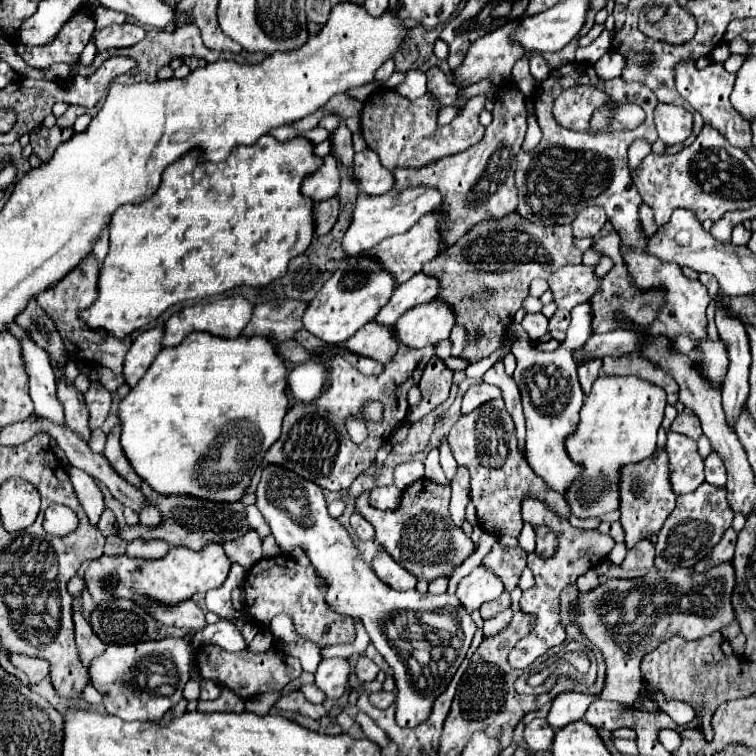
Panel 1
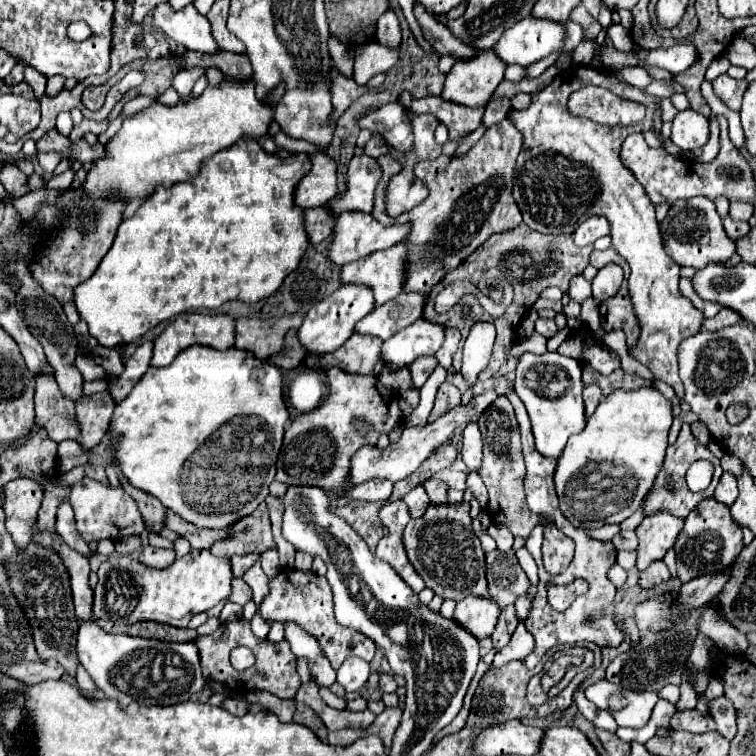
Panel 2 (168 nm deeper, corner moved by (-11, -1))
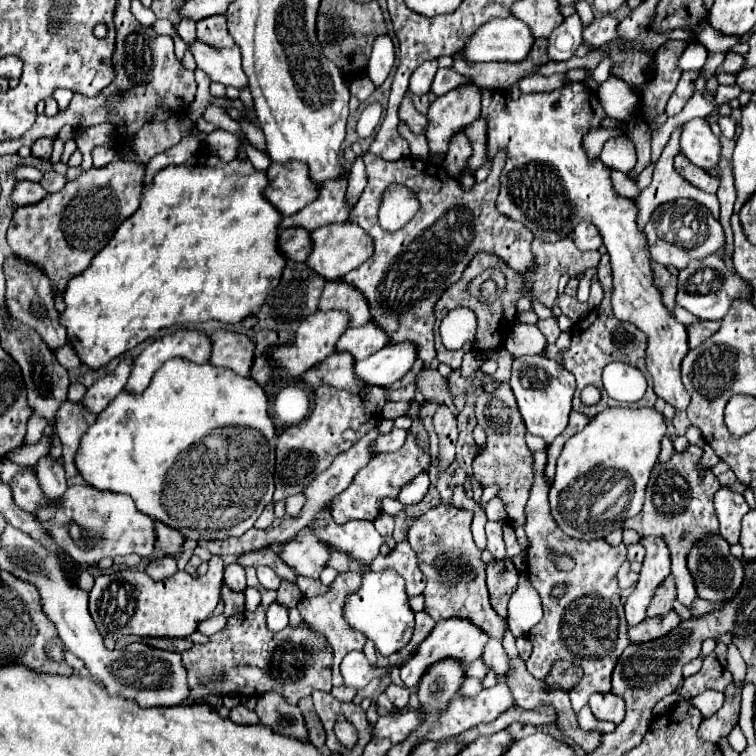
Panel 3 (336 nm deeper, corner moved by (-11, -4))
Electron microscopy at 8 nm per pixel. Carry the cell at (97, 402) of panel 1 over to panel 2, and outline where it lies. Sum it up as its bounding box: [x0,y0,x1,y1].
[76,391,116,449]

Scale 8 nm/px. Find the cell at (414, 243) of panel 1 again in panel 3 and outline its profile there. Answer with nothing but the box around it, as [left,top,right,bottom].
[318,280,370,328]

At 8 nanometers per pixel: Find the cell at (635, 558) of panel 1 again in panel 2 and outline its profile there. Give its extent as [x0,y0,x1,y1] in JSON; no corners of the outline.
[638,561,670,587]

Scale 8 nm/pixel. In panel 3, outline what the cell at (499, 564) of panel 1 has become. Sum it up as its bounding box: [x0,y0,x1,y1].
[486,560,518,618]

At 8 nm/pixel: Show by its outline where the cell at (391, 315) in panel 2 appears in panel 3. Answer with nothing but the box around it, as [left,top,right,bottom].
[336,322,388,360]

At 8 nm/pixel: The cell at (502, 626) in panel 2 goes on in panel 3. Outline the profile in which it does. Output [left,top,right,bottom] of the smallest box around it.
[502,630,602,752]

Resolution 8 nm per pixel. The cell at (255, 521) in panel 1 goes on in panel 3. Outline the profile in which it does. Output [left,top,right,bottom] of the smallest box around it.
[256,566,281,591]

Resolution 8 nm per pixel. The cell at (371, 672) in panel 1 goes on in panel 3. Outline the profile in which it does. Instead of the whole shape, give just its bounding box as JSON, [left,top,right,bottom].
[386,684,410,710]

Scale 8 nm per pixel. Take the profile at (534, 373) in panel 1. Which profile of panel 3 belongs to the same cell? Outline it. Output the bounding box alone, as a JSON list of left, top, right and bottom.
[512,356,576,444]

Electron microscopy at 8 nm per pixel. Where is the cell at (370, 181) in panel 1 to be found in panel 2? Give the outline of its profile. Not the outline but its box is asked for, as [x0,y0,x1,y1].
[328,155,380,215]

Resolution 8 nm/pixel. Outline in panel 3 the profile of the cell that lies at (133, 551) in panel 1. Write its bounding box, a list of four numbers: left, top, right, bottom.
[146,556,178,580]

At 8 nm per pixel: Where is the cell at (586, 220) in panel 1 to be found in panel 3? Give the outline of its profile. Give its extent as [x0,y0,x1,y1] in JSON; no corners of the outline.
[572,222,602,250]

